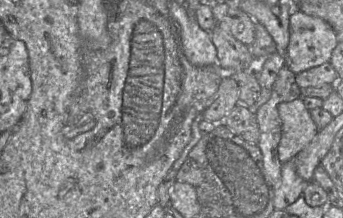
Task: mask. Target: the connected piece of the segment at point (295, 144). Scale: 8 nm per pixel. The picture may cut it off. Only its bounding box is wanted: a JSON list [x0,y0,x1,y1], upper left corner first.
[278,96,318,164]

